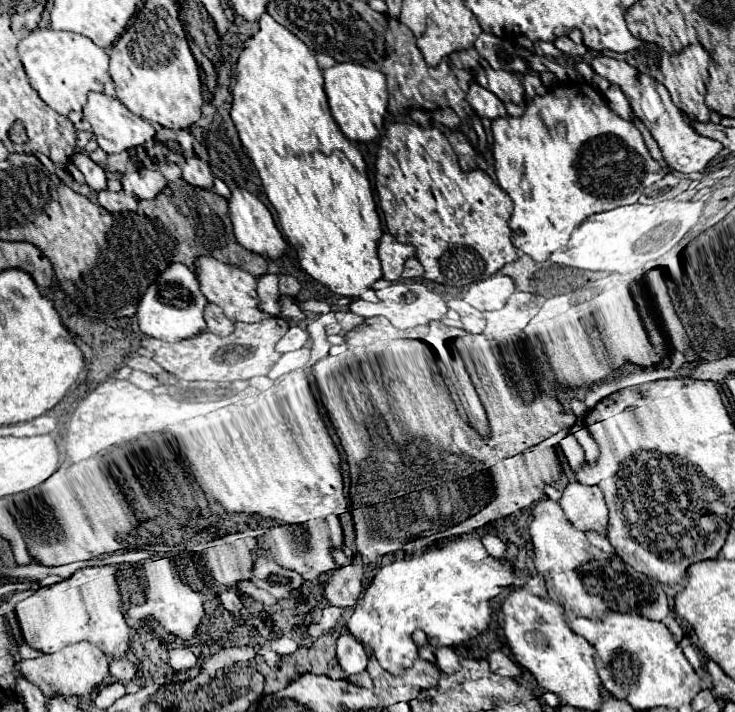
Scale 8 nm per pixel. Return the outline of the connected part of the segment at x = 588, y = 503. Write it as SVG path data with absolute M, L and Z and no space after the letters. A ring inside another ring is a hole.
M569 483L563 489L563 497L559 501L565 517L579 531L595 531L605 535L607 531L607 507L603 501L603 493L599 487L587 487L581 483Z

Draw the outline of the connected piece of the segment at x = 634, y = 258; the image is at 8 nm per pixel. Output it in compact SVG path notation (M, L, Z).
M659 201L653 205L623 205L611 211L595 213L573 229L565 247L551 253L551 261L577 269L605 271L605 273L631 273L647 261L659 259L675 247L683 235L699 221L703 201Z

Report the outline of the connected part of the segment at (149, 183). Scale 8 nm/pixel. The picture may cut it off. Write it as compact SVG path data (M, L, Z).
M145 167L135 173L123 175L121 183L123 191L133 193L137 199L153 199L167 187L167 179L159 171L149 171Z

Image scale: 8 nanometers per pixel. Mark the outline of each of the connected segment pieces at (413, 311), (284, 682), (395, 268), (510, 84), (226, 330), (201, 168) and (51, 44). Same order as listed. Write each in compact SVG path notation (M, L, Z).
M405 281L405 283L393 283L389 285L387 289L381 289L377 291L377 297L379 301L377 303L369 303L369 301L363 301L363 299L353 299L351 305L349 305L349 311L359 315L359 317L375 317L375 315L381 315L381 317L387 317L393 327L397 329L409 329L409 327L419 327L419 325L425 325L429 321L437 321L437 319L443 319L445 313L447 313L447 305L443 301L441 295L429 291L423 283L419 281Z
M325 633L313 641L311 647L299 647L293 655L283 657L281 667L261 667L267 683L273 683L273 693L285 689L293 679L303 673L329 675L331 679L347 679L347 673L339 667L335 657L335 641L339 633Z
M385 233L379 241L379 259L381 259L381 269L383 269L383 279L387 281L399 281L403 263L413 255L413 247L397 243L393 235Z
M486 69L475 77L475 81L485 89L495 93L503 103L525 105L523 83L515 73L509 71Z
M207 303L205 307L205 323L207 323L207 329L215 335L231 335L235 331L235 325L225 317L221 307L213 303Z
M191 157L183 165L183 179L193 187L213 189L213 175L211 175L211 169L209 169L209 163L201 161L199 157Z
M37 27L19 43L17 49L31 87L51 109L61 115L67 115L69 111L81 111L87 103L87 93L93 89L103 89L105 81L109 79L107 51L79 33Z

